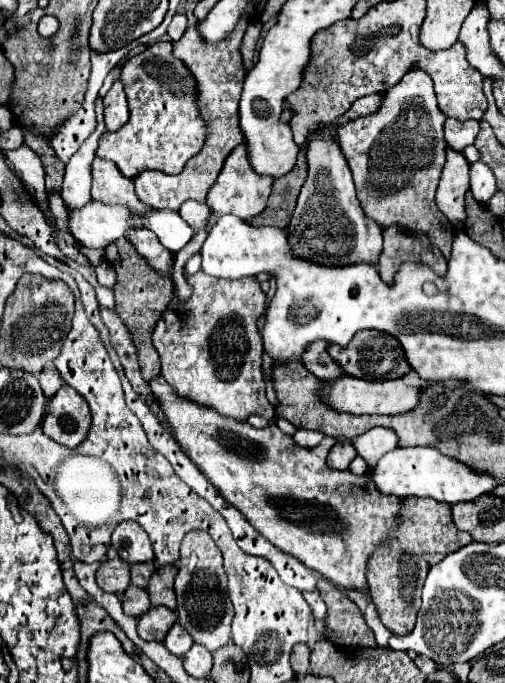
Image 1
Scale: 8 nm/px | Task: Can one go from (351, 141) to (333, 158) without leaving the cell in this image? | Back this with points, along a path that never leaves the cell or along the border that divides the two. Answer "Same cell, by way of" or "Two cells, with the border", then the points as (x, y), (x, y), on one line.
Two cells, with the border (336, 135), (342, 148), (342, 153), (346, 156), (350, 171), (352, 172), (358, 201), (364, 213), (378, 224)

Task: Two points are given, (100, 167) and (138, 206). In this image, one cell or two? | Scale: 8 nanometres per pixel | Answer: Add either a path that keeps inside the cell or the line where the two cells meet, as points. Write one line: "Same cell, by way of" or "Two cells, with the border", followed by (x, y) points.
Same cell, by way of (109, 171)

